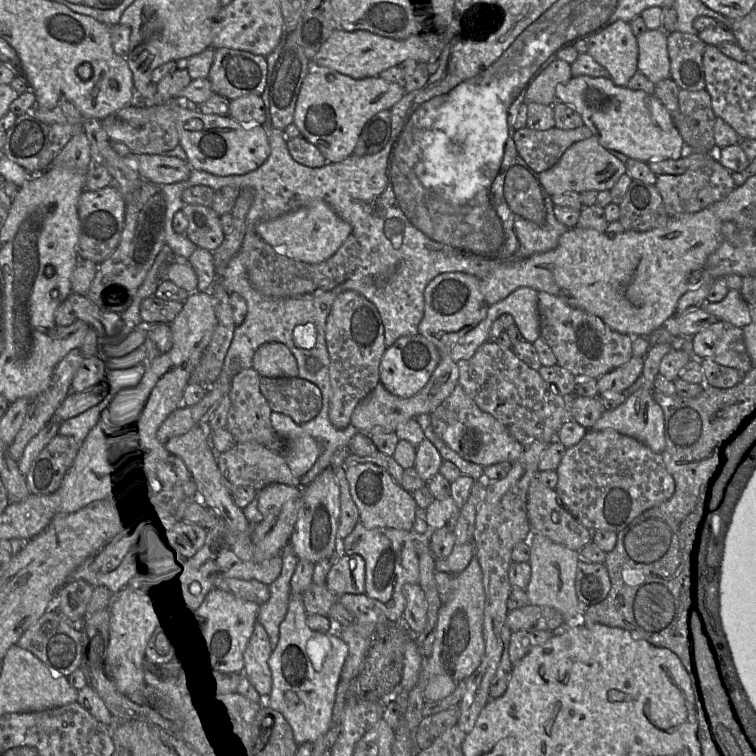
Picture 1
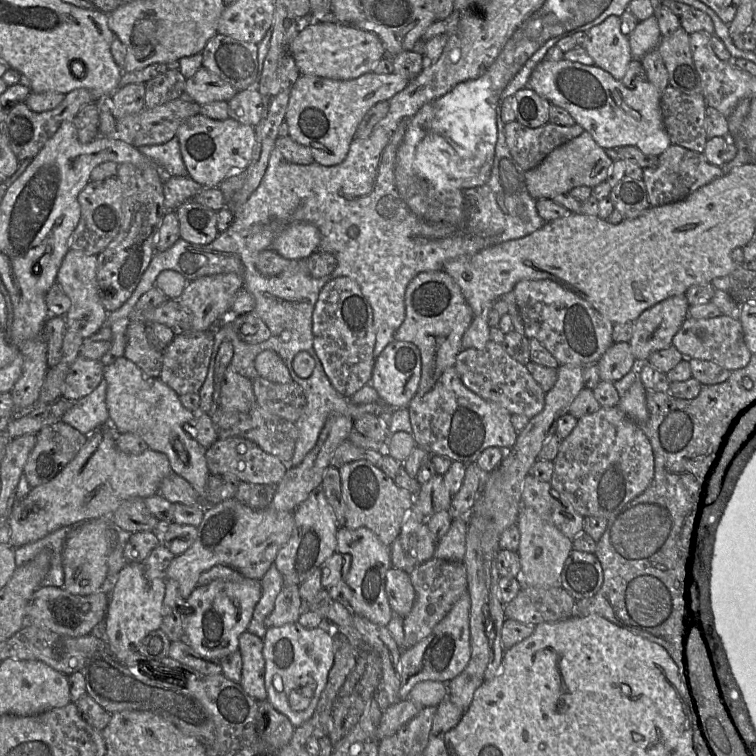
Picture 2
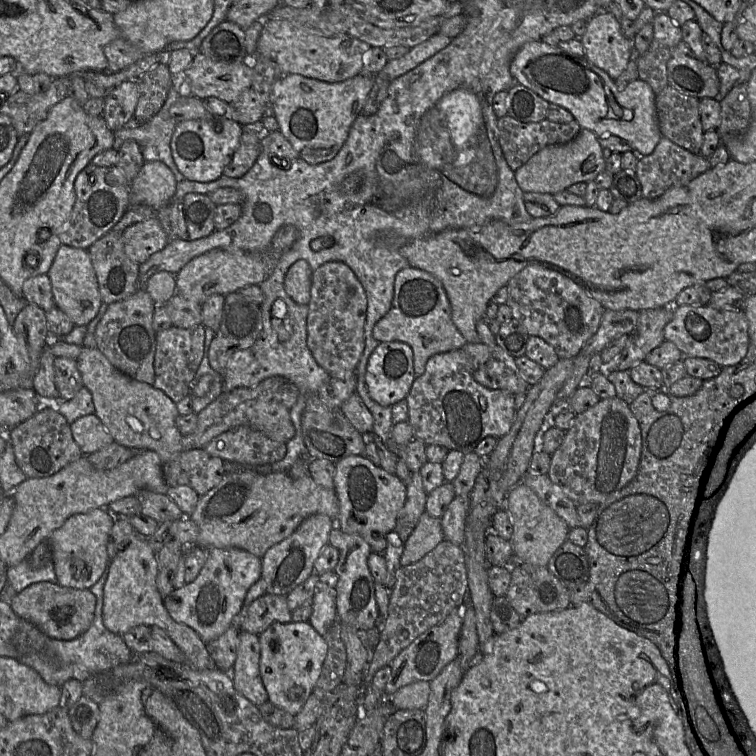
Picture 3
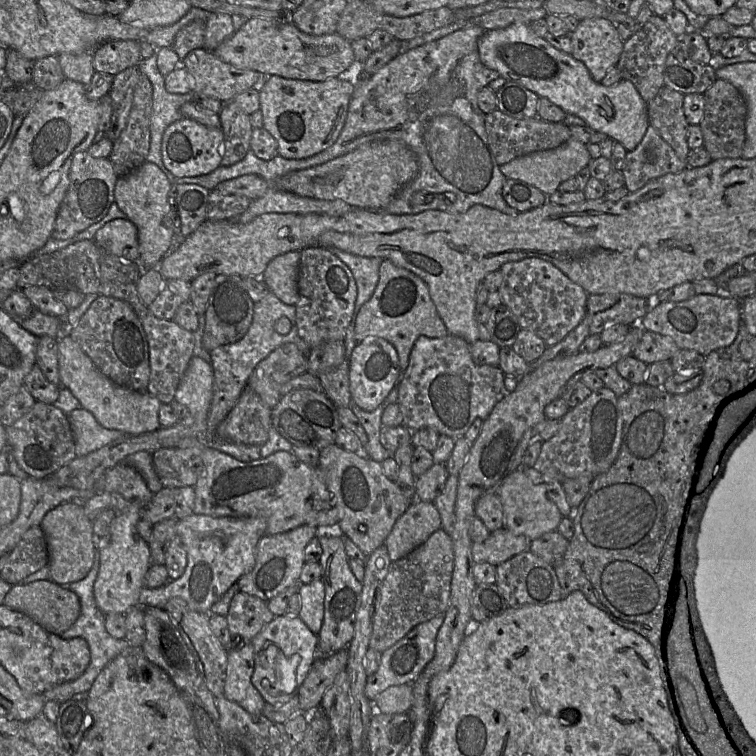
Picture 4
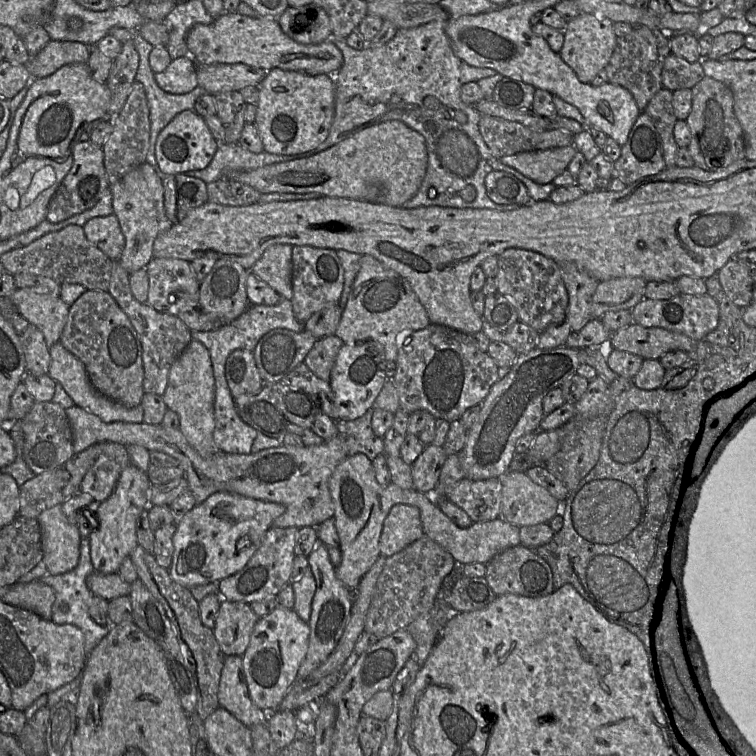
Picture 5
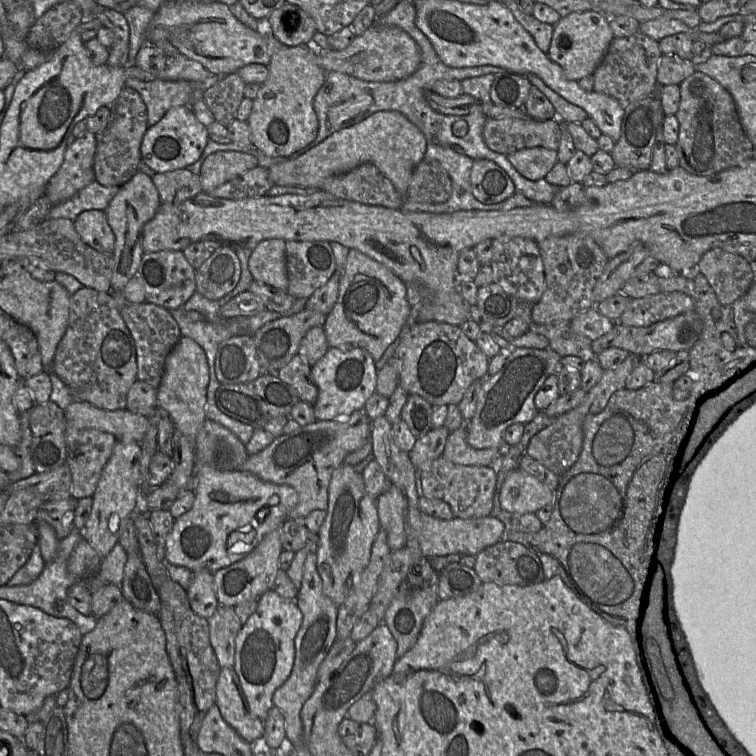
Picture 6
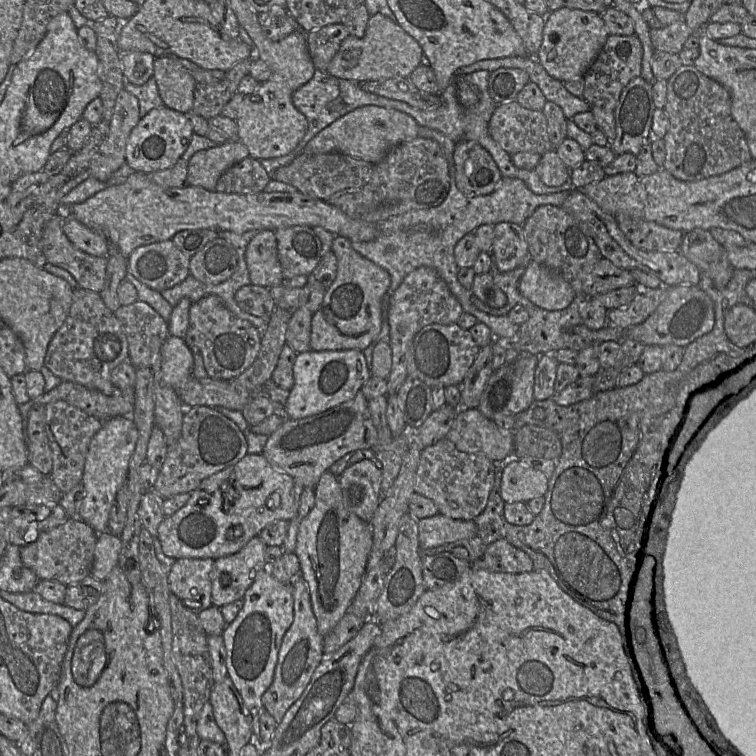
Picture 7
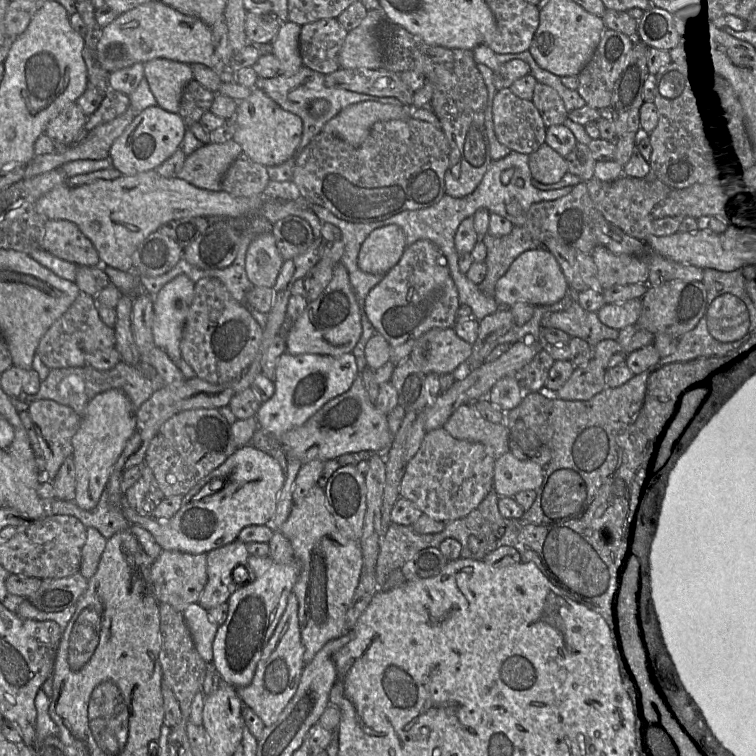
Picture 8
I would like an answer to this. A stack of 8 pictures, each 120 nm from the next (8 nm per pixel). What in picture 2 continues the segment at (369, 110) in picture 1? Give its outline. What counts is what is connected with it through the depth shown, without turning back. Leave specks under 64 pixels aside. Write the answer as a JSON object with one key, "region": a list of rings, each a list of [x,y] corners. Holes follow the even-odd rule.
{"region":[[[368,72],[350,80],[301,74],[291,91],[285,116],[289,135],[306,146],[317,163],[325,166],[337,165],[346,158],[357,128],[368,110],[380,101],[389,101],[409,82],[409,79],[395,72]]]}

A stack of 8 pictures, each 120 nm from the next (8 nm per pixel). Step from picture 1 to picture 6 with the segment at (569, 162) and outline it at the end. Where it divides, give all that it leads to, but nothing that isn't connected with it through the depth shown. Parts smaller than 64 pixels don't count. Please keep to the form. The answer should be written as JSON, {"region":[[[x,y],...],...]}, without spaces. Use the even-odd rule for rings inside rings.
{"region":[[[543,147],[525,148],[506,157],[522,176],[532,181],[545,178],[558,162],[557,150]]]}

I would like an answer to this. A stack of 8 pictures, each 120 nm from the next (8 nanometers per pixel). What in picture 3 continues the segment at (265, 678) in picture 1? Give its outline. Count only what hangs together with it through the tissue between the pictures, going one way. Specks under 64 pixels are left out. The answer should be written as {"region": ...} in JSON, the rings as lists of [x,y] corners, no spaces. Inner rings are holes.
{"region":[[[247,631],[238,632],[237,658],[231,670],[235,689],[254,705],[268,701],[268,693],[263,684],[260,665],[259,635]]]}

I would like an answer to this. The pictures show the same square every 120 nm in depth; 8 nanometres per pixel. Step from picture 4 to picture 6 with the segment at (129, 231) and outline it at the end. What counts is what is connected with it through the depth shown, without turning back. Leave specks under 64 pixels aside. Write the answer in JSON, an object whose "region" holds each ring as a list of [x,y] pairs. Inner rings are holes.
{"region":[[[83,211],[73,220],[73,223],[84,243],[101,253],[111,254],[113,252],[115,235],[104,211]]]}

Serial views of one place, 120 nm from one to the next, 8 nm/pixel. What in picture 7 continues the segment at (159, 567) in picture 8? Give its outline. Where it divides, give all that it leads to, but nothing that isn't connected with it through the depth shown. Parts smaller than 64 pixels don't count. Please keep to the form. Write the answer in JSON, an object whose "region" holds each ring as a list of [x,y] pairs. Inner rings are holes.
{"region":[[[210,558],[176,559],[167,574],[170,592],[196,614],[212,606],[213,562]]]}

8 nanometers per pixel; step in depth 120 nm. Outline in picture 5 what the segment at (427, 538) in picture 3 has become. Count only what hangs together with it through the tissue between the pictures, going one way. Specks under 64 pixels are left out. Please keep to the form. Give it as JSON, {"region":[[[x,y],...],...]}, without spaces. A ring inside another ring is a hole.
{"region":[[[396,504],[383,523],[380,554],[388,558],[423,536],[420,510],[415,506]]]}

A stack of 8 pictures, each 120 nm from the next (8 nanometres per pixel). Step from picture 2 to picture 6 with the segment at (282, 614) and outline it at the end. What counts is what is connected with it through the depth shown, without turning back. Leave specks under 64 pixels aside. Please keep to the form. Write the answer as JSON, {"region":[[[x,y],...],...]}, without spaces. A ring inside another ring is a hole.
{"region":[[[219,605],[208,620],[210,642],[221,668],[233,667],[235,662],[235,639],[242,628],[234,607]]]}

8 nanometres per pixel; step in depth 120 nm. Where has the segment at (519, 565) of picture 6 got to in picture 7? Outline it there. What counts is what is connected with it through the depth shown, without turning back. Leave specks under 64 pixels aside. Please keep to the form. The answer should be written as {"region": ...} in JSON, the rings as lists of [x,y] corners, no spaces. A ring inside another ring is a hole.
{"region":[[[504,539],[488,545],[481,557],[470,563],[475,568],[483,568],[491,572],[516,574],[534,570],[529,555]]]}

